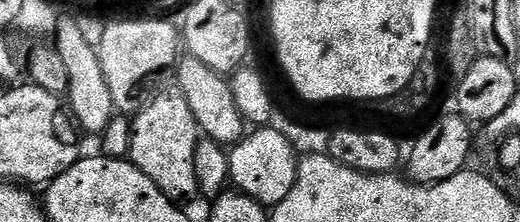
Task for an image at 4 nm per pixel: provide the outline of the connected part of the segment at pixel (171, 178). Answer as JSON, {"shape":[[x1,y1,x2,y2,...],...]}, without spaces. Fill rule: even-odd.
{"shape":[[171,89,165,95,153,94,136,112,131,120,129,141,130,161,173,203,183,204,183,199,197,194,194,181,194,149,198,138,198,128,186,97,179,89],[156,95,156,96,155,96]]}

